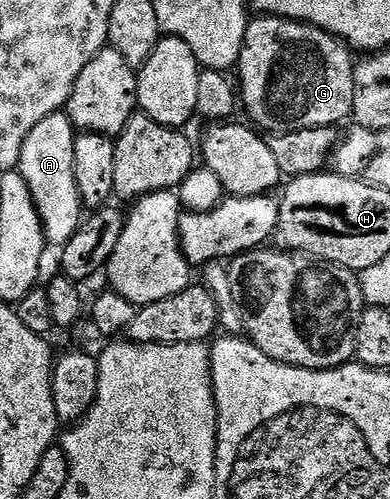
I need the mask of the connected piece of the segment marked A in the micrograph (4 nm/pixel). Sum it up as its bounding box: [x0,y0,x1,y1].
[18,111,83,247]

